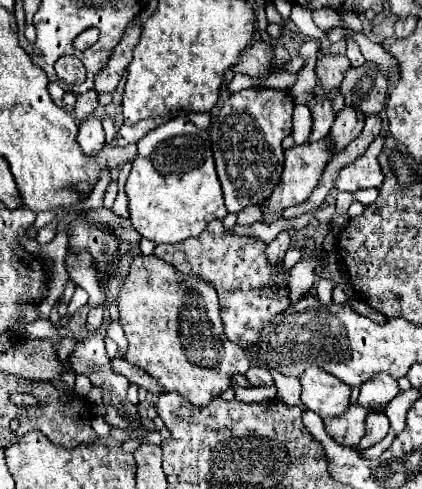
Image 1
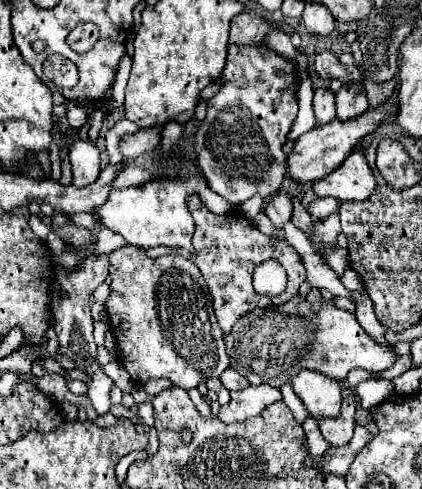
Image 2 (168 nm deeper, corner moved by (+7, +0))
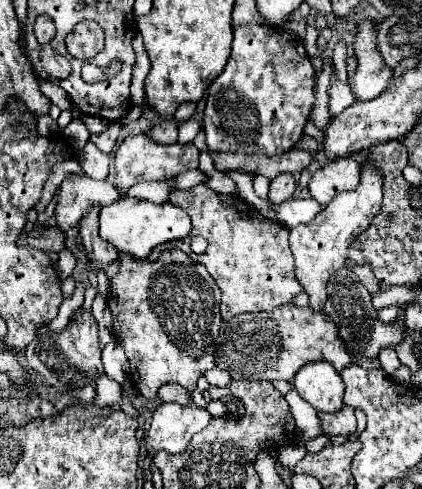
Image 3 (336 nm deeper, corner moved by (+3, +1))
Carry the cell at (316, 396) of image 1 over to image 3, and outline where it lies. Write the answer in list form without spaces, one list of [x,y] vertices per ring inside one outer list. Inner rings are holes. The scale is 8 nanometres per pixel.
[[[309,363],[297,371],[293,385],[297,393],[319,413],[335,413],[343,407],[343,379],[331,363]]]

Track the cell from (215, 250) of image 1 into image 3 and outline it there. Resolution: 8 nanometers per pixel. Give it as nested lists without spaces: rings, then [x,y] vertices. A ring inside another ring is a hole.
[[[195,185],[187,191],[175,191],[169,195],[169,199],[177,207],[183,207],[193,221],[191,235],[183,241],[177,241],[175,247],[191,253],[189,239],[193,235],[201,235],[209,243],[203,255],[191,253],[191,257],[203,263],[217,281],[223,293],[223,321],[229,321],[241,313],[271,311],[279,305],[291,303],[303,291],[299,279],[295,277],[295,259],[287,241],[289,229],[283,223],[265,219],[253,205],[245,203],[237,195],[219,195],[205,185]]]

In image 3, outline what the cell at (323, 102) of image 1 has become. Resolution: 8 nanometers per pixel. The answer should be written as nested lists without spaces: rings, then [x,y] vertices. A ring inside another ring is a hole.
[[[331,83],[329,89],[329,115],[339,115],[343,109],[347,109],[353,103],[353,95],[349,91],[347,83]]]

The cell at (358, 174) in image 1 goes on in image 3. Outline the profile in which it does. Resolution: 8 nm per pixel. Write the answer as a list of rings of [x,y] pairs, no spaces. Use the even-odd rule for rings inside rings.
[[[341,157],[329,161],[313,173],[309,181],[309,193],[321,205],[329,205],[337,193],[351,191],[361,183],[361,163],[353,157]]]

